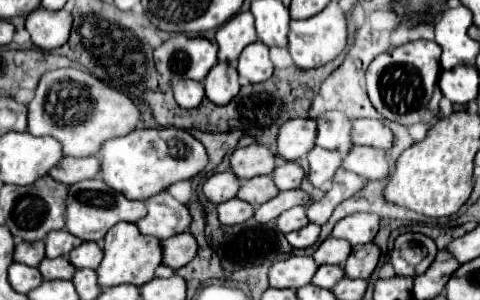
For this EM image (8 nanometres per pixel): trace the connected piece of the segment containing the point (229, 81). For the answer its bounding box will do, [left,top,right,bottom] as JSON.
[204,62,240,104]

